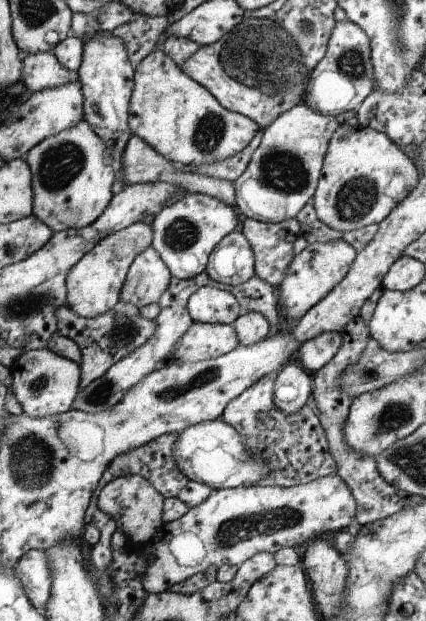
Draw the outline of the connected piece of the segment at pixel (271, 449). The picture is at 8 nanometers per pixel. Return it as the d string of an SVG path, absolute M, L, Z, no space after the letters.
M286 364L283 365L282 368L279 368L275 373L272 373L270 376L264 377L261 381L258 381L255 385L252 385L250 389L248 389L245 393L242 393L241 397L238 397L237 400L232 401L230 403L229 408L225 410L225 413L220 418L221 421L232 425L234 429L241 434L241 437L245 439L245 445L249 447L249 453L253 454L254 458L258 460L265 459L265 463L270 465L269 469L272 469L272 473L268 476L265 476L261 481L255 482L252 486L279 486L282 488L290 488L295 487L301 484L308 484L316 479L323 479L324 477L339 474L339 466L334 458L334 455L331 453L331 446L329 440L327 439L327 432L325 431L325 427L320 420L320 417L316 411L315 405L313 403L307 404L299 413L296 414L286 414L284 411L281 411L274 402L274 391L275 391L275 383L277 381L278 375L282 369L286 367Z

